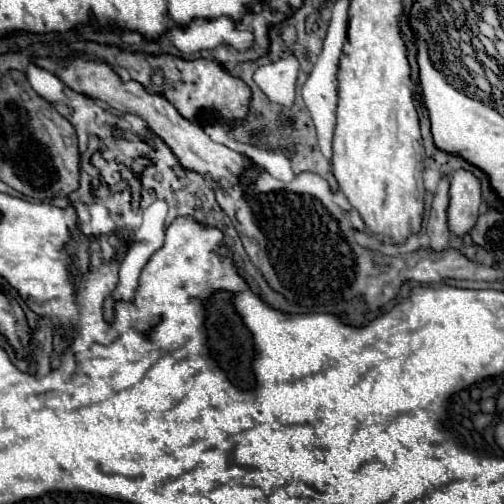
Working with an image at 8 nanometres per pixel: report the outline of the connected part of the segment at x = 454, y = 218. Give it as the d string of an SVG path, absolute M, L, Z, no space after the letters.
M455 170L451 174L451 206L447 216L451 218L451 230L459 236L471 232L477 222L483 204L481 182L471 170Z

